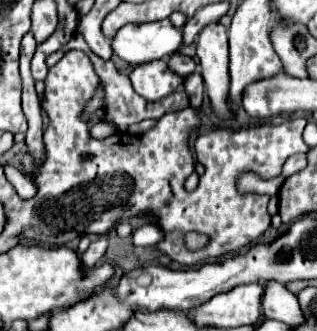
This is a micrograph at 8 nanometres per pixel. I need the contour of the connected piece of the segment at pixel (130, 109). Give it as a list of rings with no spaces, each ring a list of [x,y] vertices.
[[[74,34],[72,36],[72,40],[66,44],[66,48],[68,50],[84,50],[88,56],[90,56],[90,60],[92,60],[92,64],[94,64],[94,70],[96,70],[96,74],[100,76],[100,80],[102,80],[102,86],[104,86],[104,90],[106,90],[106,122],[112,122],[112,124],[116,124],[118,126],[118,130],[126,130],[126,126],[130,126],[130,124],[136,124],[136,122],[140,122],[140,120],[146,120],[146,118],[162,118],[164,114],[168,114],[168,112],[172,112],[172,110],[184,110],[184,108],[188,108],[188,96],[184,94],[184,90],[176,90],[174,94],[170,94],[168,98],[164,98],[164,100],[156,100],[156,102],[148,102],[148,100],[144,100],[144,98],[140,98],[132,88],[130,88],[130,80],[126,78],[126,76],[122,76],[116,68],[114,68],[114,64],[110,62],[110,60],[102,60],[102,58],[98,58],[94,52],[90,52],[90,48],[88,48],[88,44],[84,42],[84,38],[82,38],[82,34]]]

